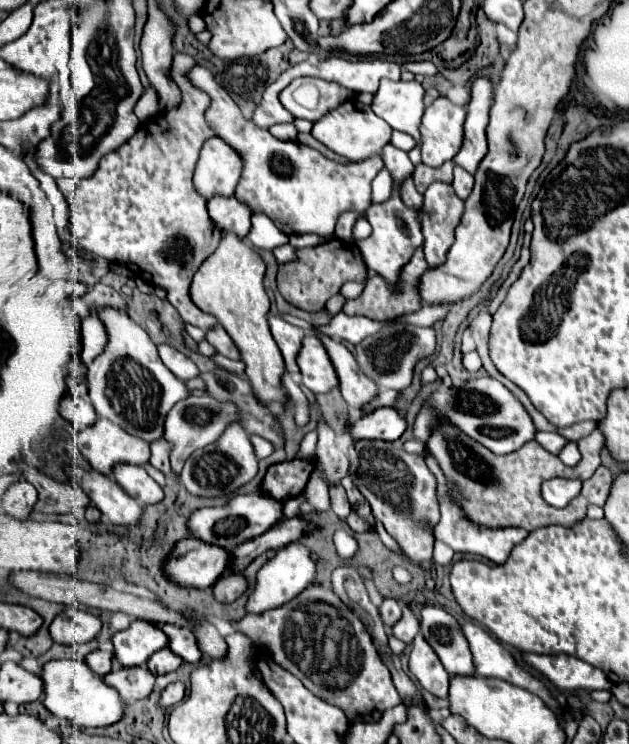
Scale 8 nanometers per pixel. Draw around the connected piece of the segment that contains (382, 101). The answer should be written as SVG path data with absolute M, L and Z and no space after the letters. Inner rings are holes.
M381 82L373 104L373 112L383 118L393 130L405 132L415 138L417 146L409 152L409 158L413 166L421 164L421 134L419 134L419 124L421 124L421 114L425 110L423 104L423 86L419 82Z

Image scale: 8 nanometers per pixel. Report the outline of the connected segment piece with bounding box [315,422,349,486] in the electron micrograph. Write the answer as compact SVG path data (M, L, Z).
M319 422L317 430L319 430L319 442L317 442L315 460L319 468L325 472L329 484L337 486L349 472L349 456L337 448L335 442L337 436L325 422Z

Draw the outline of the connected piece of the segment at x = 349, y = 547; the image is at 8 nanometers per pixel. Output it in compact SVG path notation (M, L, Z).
M337 530L335 536L333 536L333 540L335 540L335 546L337 546L337 554L339 554L343 560L345 560L345 558L351 558L351 556L355 554L357 542L355 542L355 538L353 538L351 534L347 534L345 530Z

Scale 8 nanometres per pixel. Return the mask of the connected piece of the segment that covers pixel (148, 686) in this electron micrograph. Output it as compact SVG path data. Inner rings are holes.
M135 666L135 668L119 668L117 672L111 670L107 676L103 676L103 682L119 692L123 704L131 704L151 694L155 676L149 672L147 666Z

